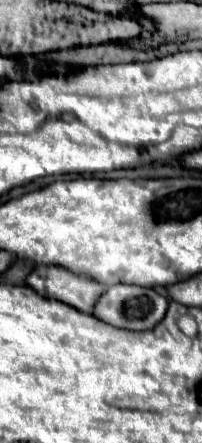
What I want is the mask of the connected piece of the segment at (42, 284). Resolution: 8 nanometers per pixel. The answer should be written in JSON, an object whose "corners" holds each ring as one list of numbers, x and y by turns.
{"corners":[[36,266,26,276,26,286,36,290,44,298,64,302,80,312,92,310,92,302,96,302,96,296,106,290,106,286,82,280,60,266]]}

